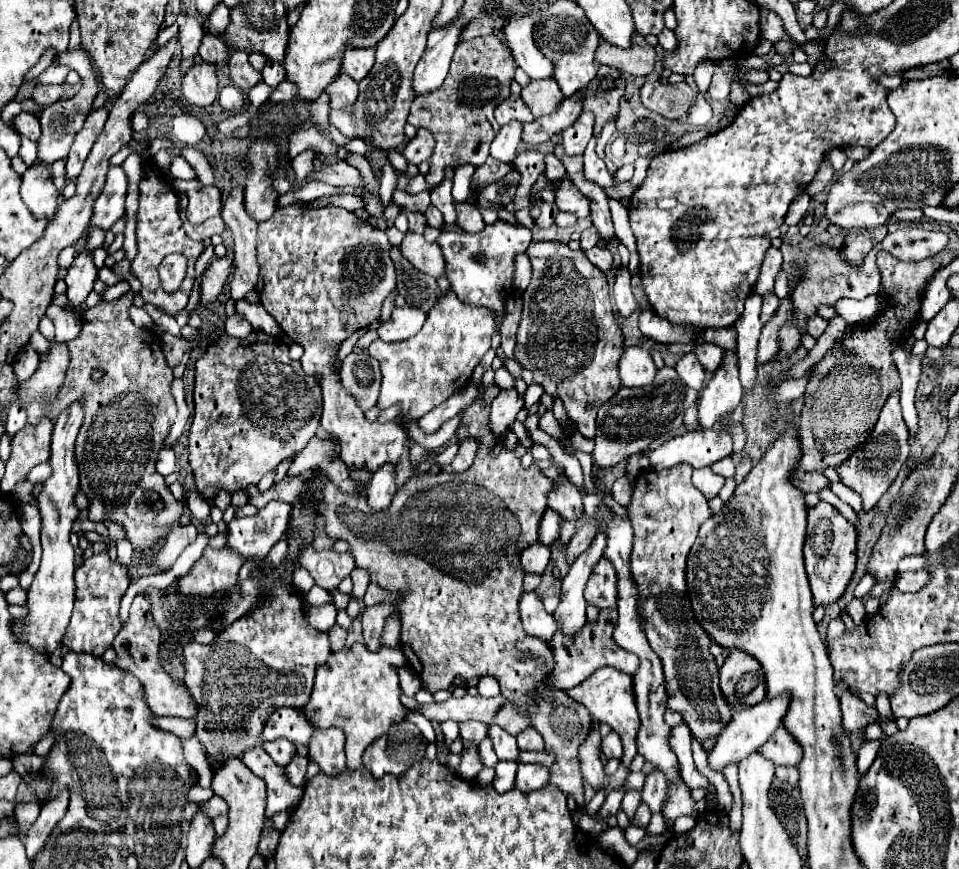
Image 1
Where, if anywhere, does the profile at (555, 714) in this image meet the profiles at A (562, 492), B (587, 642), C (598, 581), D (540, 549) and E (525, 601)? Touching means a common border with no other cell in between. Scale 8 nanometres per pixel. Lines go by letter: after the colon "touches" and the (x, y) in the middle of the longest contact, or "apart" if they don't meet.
A: touches (550, 490)
B: touches (553, 660)
C: apart
D: touches (521, 552)
E: touches (522, 622)

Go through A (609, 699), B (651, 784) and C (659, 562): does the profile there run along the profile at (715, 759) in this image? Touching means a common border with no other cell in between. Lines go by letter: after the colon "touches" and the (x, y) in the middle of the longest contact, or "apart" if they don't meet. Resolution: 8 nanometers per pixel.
A: apart
B: apart
C: touches (726, 724)

